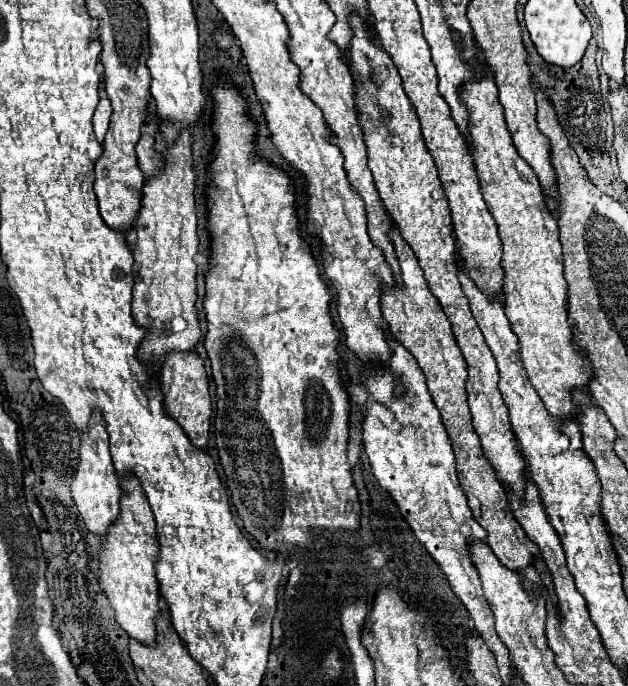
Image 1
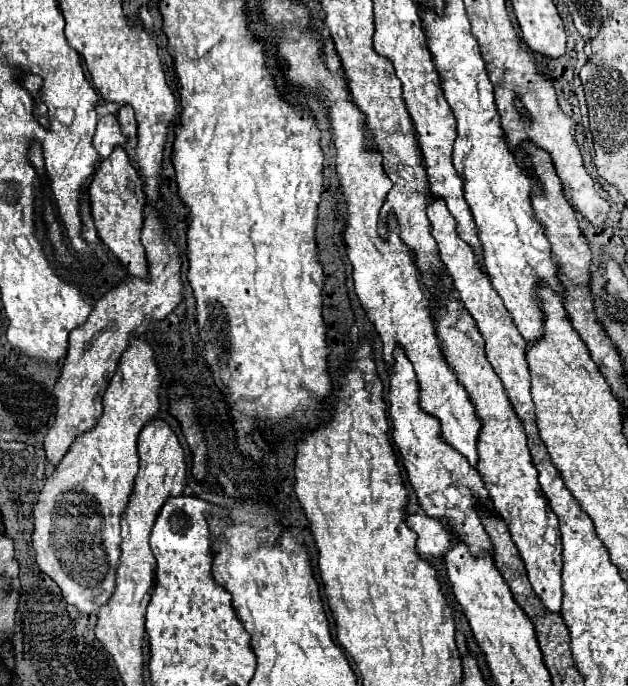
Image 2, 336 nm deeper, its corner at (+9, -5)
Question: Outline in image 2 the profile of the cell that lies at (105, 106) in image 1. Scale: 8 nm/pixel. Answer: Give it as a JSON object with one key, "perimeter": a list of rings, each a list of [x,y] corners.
{"perimeter":[[[112,114],[100,116],[96,134],[94,134],[94,148],[98,150],[98,154],[102,158],[106,158],[106,156],[110,156],[114,146],[126,146],[126,138],[120,132],[120,124],[118,124],[116,116],[112,116]]]}

